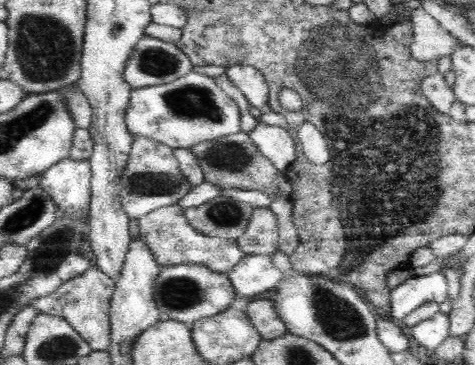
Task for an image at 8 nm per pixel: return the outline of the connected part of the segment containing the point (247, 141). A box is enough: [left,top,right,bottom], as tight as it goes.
[191,130,301,256]

